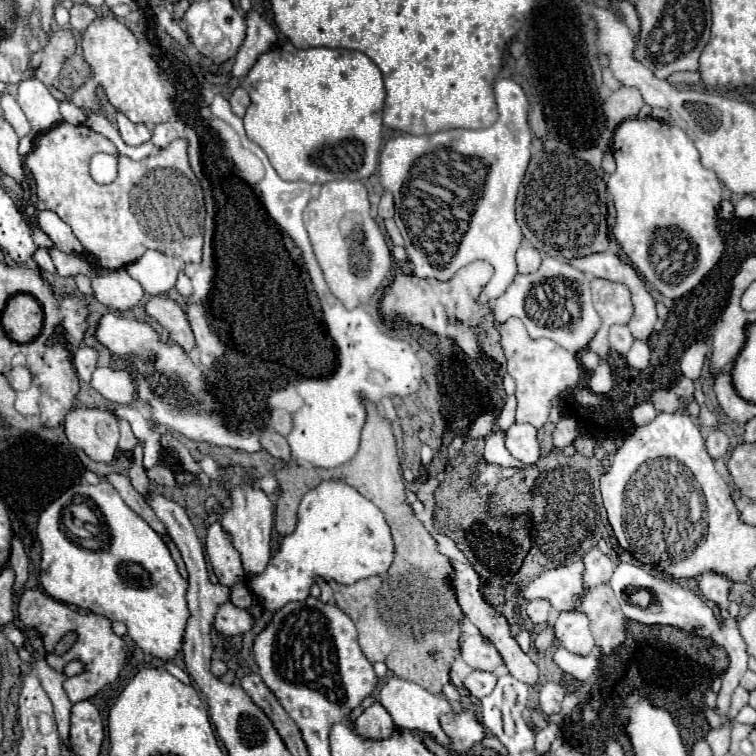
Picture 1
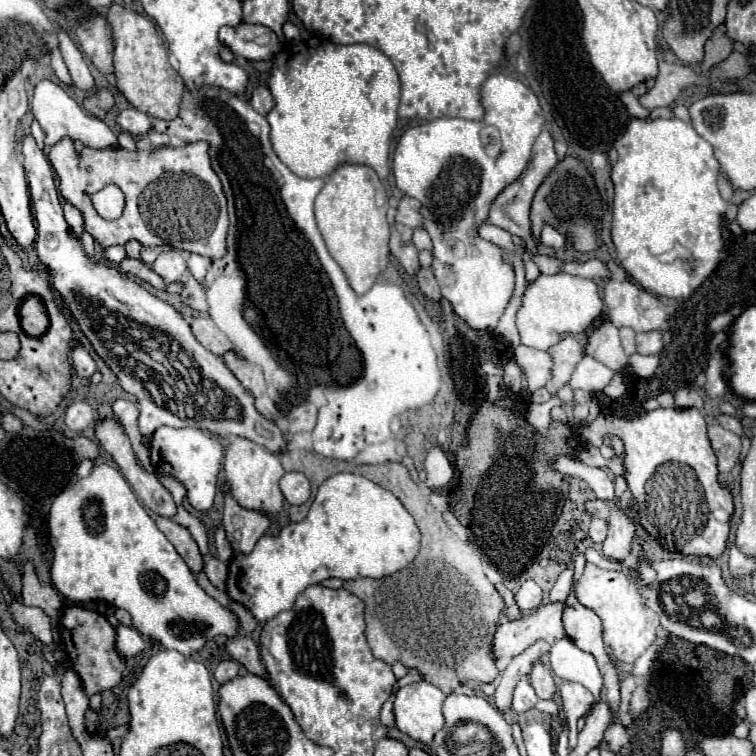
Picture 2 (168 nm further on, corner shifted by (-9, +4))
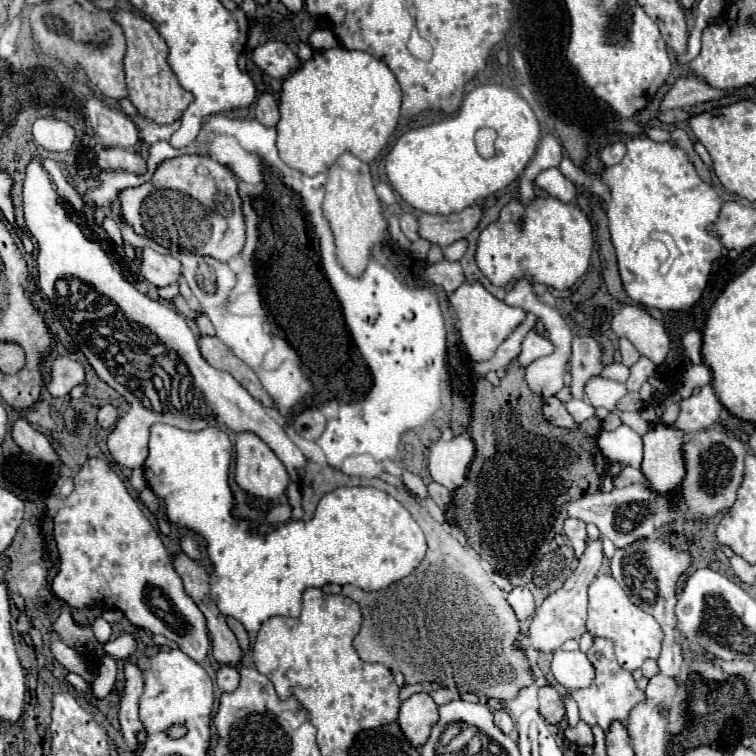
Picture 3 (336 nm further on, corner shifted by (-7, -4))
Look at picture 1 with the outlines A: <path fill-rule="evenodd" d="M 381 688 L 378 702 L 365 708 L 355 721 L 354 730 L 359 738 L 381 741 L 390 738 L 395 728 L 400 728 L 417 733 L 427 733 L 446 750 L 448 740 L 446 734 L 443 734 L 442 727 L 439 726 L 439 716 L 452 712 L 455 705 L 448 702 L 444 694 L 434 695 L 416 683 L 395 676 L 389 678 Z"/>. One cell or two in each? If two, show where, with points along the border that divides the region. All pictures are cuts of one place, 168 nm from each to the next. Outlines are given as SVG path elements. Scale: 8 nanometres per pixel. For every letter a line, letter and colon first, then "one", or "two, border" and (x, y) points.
A: two, border (378, 700), (390, 716), (395, 727)

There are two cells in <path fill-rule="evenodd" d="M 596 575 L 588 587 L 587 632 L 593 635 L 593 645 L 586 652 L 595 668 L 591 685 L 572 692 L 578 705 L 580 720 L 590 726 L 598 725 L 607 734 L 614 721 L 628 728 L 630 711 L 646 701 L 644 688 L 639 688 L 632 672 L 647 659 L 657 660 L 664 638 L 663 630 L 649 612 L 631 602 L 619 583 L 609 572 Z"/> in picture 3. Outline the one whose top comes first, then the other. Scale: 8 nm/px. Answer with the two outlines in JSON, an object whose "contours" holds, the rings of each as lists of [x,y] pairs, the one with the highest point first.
{"contours":[[[[604,572],[597,574],[588,587],[586,629],[593,636],[611,639],[619,665],[634,672],[641,668],[645,660],[659,658],[664,638],[663,630],[653,615],[631,602],[631,599],[623,592],[617,580],[613,579],[609,572],[603,574]]],[[[594,636],[593,645],[586,652],[587,658],[595,668],[595,678],[591,685],[572,692],[572,697],[578,705],[580,720],[590,726],[598,725],[607,734],[614,721],[628,728],[630,711],[638,703],[646,701],[644,688],[639,688],[637,680],[631,675],[632,671],[619,665],[615,658],[614,646],[611,639]]]]}

